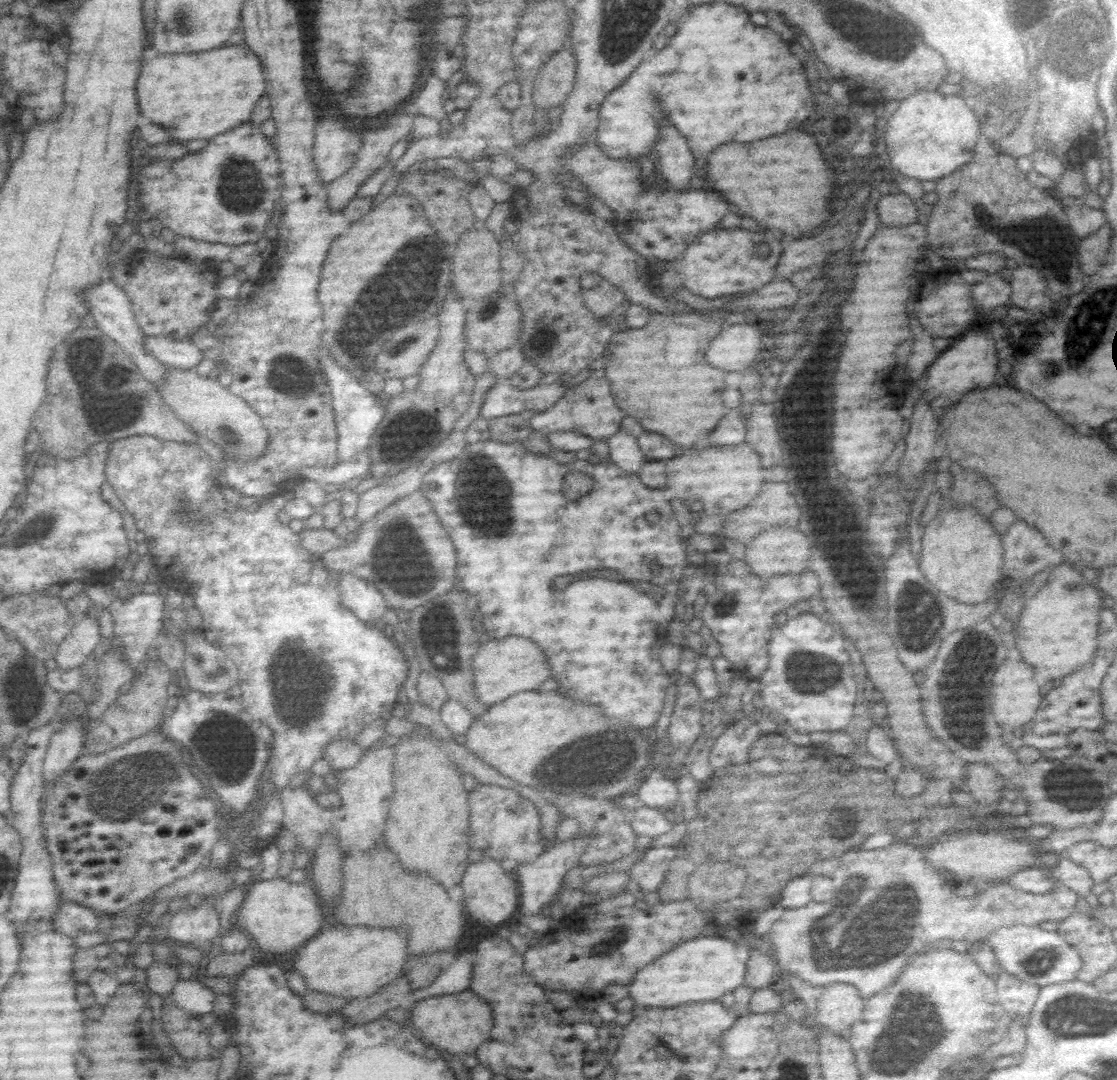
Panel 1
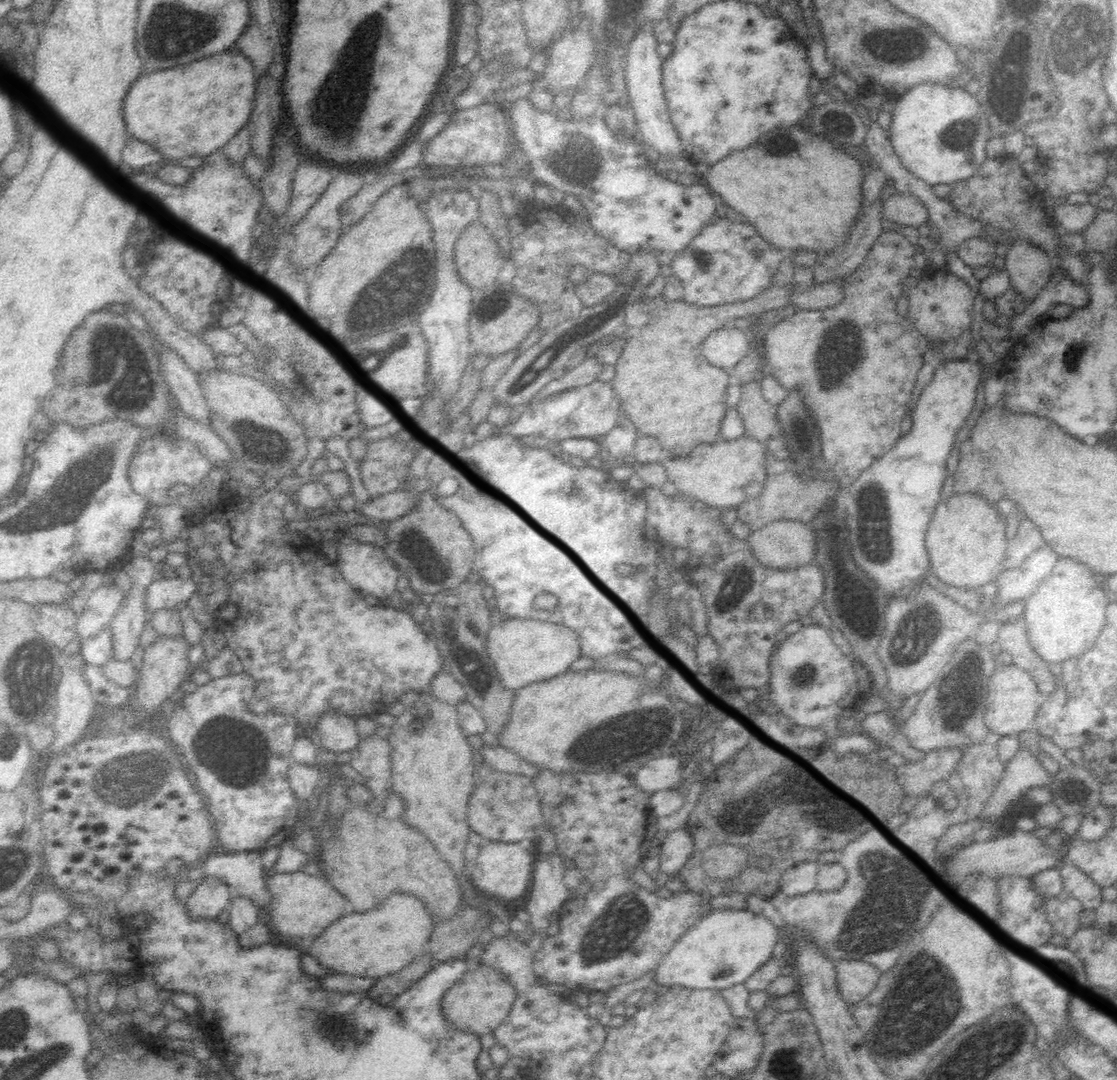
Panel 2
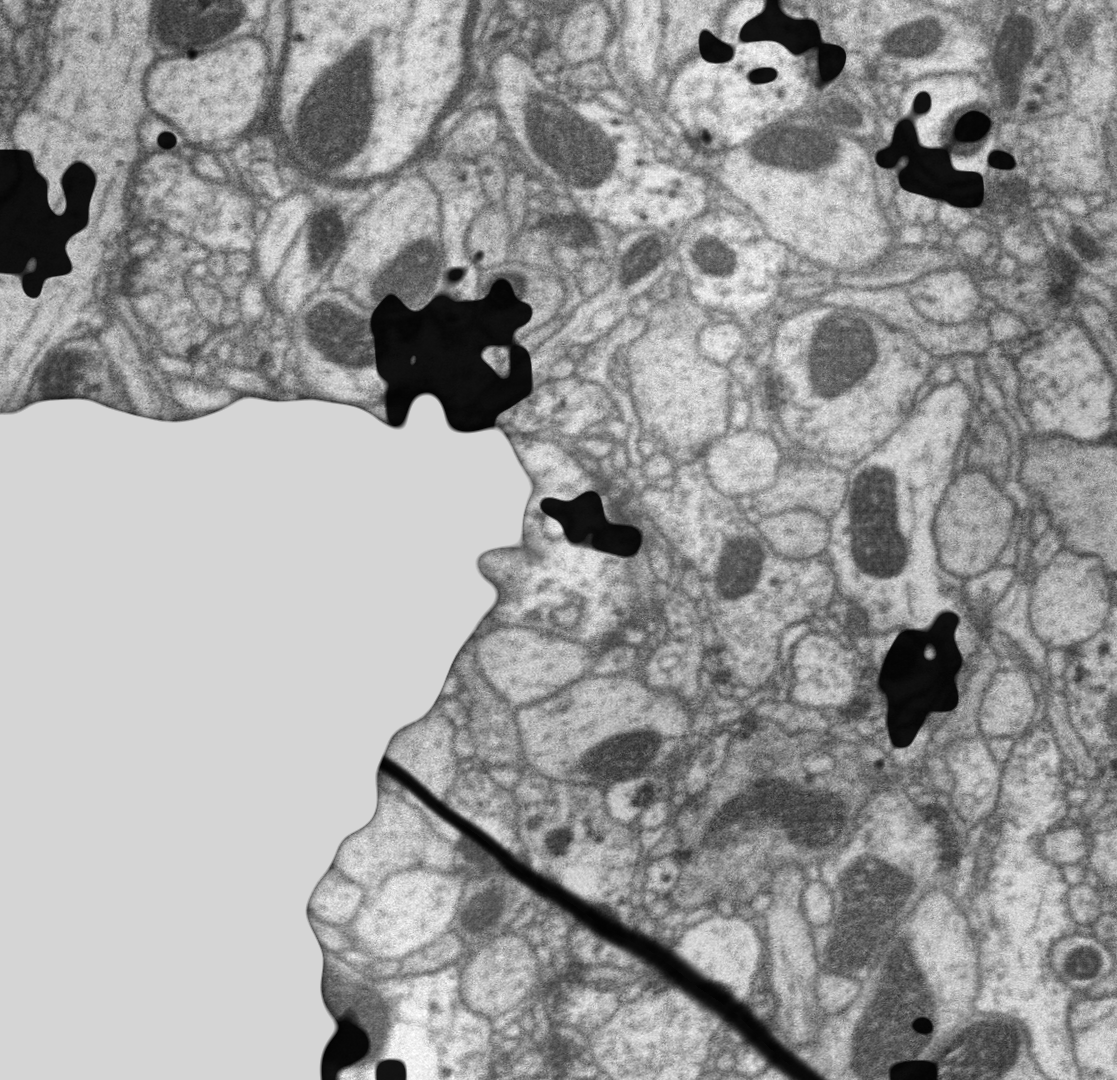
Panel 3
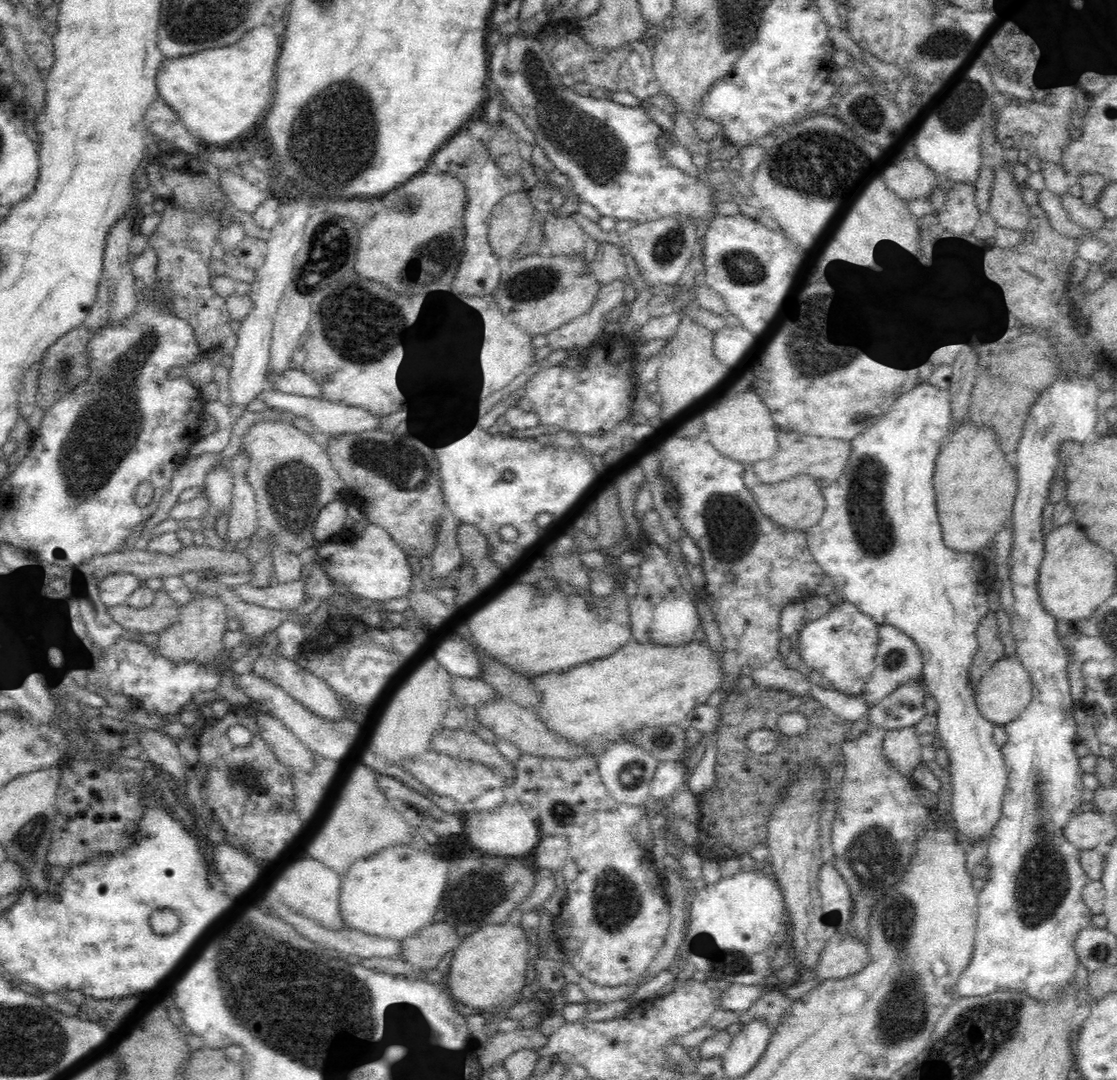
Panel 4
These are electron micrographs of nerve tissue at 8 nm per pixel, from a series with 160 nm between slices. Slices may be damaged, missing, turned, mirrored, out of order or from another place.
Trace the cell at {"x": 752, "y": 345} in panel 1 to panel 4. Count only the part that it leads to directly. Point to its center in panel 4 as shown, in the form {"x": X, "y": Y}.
{"x": 736, "y": 347}

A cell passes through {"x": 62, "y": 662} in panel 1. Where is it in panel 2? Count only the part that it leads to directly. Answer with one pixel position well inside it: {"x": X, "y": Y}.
{"x": 103, "y": 605}

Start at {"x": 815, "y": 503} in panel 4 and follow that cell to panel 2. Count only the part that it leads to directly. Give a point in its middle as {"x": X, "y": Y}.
{"x": 784, "y": 545}

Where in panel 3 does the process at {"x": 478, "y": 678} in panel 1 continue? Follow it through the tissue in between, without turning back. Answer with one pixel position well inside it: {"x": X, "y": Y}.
{"x": 524, "y": 666}

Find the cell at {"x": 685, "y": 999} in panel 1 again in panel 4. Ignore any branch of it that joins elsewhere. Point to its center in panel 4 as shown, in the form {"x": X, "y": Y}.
{"x": 730, "y": 925}

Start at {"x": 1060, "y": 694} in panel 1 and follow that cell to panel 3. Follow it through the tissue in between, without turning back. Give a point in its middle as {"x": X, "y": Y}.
{"x": 1103, "y": 702}

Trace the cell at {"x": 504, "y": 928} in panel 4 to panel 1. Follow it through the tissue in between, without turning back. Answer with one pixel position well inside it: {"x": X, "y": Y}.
{"x": 457, "y": 1024}

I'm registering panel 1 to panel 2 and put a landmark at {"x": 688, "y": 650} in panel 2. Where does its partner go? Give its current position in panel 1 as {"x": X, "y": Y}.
{"x": 698, "y": 638}

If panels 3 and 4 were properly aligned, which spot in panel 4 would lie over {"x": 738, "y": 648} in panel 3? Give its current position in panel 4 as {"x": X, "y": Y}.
{"x": 733, "y": 628}

